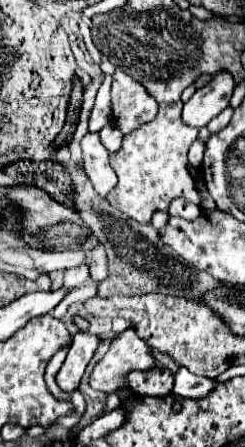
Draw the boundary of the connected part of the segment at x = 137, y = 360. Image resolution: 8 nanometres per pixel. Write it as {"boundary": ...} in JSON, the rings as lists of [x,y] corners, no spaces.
{"boundary":[[[127,328],[113,342],[105,358],[93,368],[91,386],[101,392],[117,392],[125,386],[131,370],[149,370],[155,366],[151,348],[139,340],[135,328]]]}

